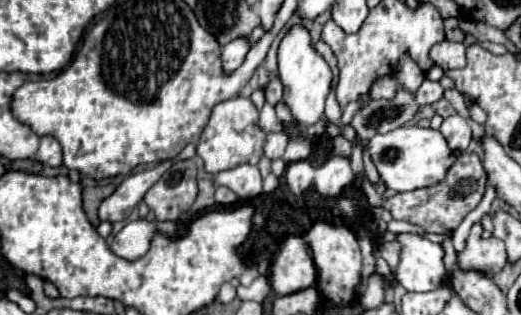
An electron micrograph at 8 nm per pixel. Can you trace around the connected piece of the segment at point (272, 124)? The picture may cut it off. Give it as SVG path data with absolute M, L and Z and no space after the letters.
M264 103L262 111L260 111L260 123L258 123L266 133L268 131L282 131L282 125L276 117L276 111L274 107L270 107L270 103Z

